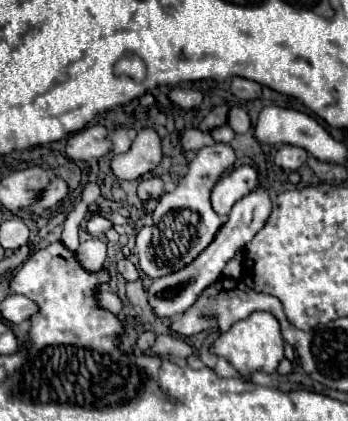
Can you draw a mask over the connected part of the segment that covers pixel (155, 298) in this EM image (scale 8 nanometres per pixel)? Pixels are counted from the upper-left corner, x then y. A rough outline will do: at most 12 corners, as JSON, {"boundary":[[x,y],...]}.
{"boundary":[[261,187],[233,205],[191,265],[151,283],[157,317],[177,317],[253,239],[271,213]]}

